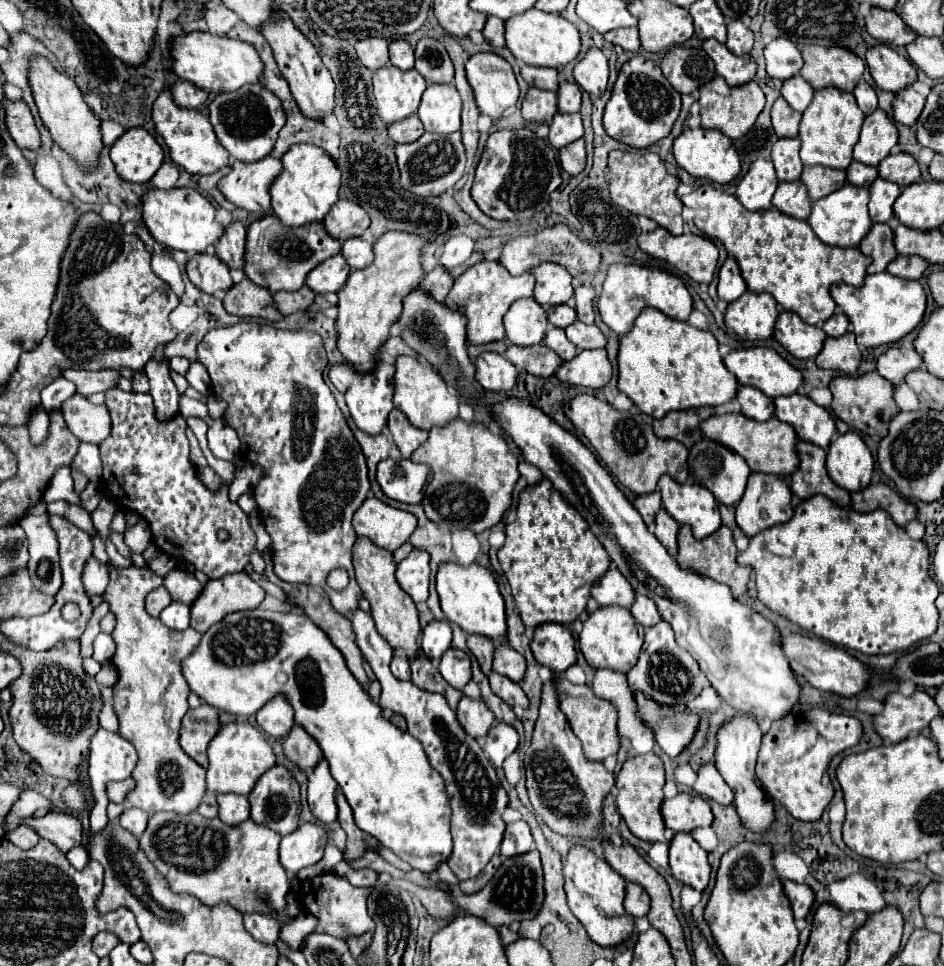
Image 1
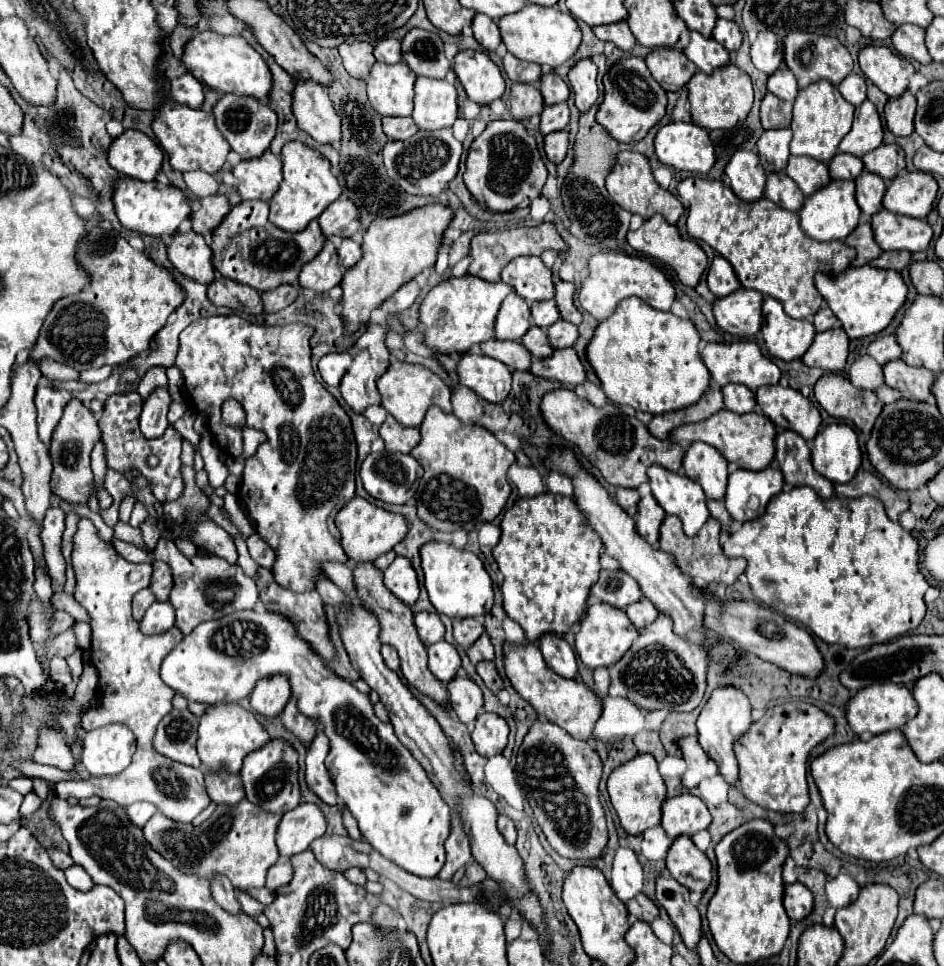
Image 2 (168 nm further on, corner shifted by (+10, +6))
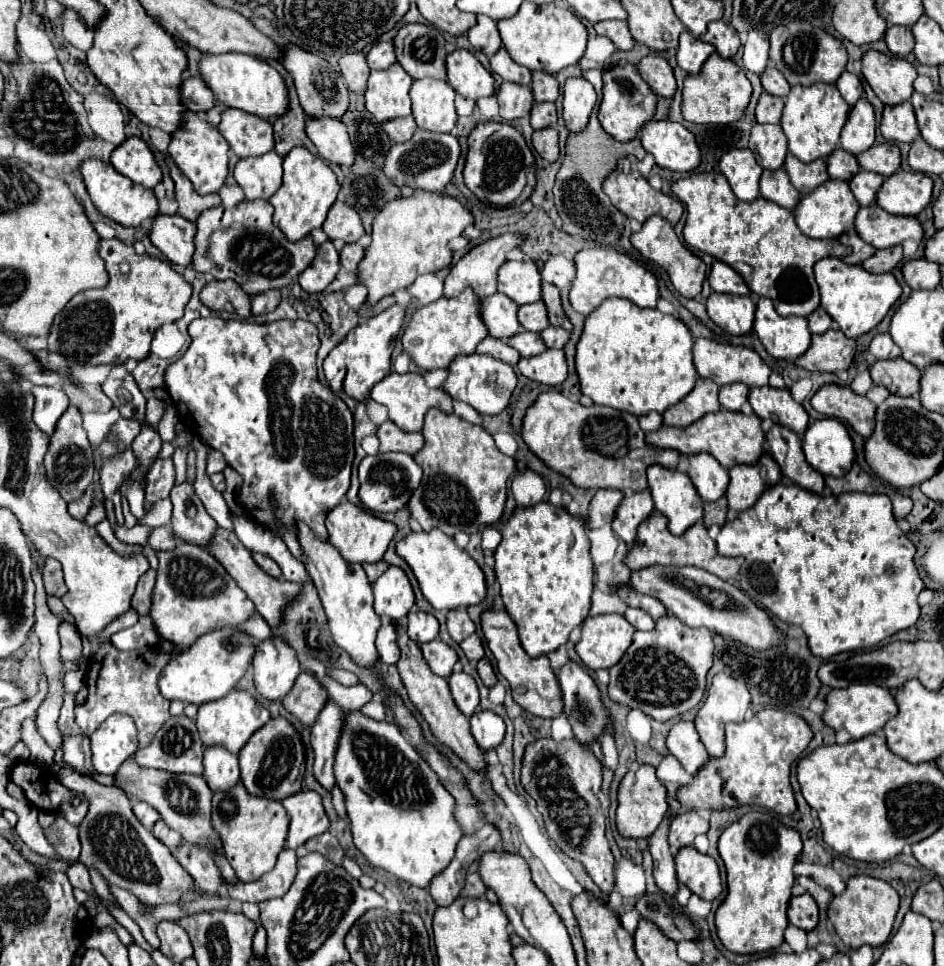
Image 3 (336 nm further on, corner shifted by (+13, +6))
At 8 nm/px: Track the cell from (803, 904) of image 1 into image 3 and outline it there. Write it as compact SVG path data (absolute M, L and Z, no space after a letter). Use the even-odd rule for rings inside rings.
M801 894L801 896L793 896L789 902L789 912L787 918L793 926L809 932L817 926L819 920L819 910L815 900L809 894Z

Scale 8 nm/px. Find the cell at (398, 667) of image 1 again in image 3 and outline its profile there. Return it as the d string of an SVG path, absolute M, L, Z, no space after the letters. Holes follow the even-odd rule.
M383 620L377 632L377 652L385 664L397 664L399 646L397 646L397 626L391 620Z

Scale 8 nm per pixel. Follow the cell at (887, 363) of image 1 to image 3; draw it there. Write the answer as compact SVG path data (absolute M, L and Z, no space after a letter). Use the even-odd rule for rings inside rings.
M877 334L873 340L871 340L871 346L869 346L871 354L875 358L883 358L883 356L901 356L901 348L893 342L893 338L889 334Z

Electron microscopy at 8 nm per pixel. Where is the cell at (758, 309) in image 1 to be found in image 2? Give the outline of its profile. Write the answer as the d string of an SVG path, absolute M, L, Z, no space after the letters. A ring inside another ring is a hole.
M740 288L714 302L716 324L734 336L754 336L762 326L764 296L756 290Z

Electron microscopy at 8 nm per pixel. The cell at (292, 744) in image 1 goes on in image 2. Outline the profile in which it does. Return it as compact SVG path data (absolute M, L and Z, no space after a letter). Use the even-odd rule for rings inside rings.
M290 700L284 708L284 712L280 714L280 720L282 724L286 726L286 730L290 730L302 744L310 744L316 736L316 722L312 722L310 718L304 718L304 714L300 714L296 710L296 704Z

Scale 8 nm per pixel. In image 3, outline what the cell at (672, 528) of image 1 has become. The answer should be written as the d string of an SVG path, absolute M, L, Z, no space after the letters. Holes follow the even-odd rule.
M649 490L635 492L631 496L625 496L621 504L615 510L615 518L611 522L613 532L625 540L633 542L637 538L637 526L641 520L645 520L653 512L653 498Z

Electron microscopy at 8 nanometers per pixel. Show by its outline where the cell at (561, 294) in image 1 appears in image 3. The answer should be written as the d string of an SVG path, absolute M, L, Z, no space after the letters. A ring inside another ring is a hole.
M505 262L499 268L497 290L519 306L541 300L541 276L537 266L533 262Z

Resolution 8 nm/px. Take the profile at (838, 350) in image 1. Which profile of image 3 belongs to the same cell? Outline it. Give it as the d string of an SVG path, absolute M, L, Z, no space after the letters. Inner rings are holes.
M827 330L825 334L813 334L809 350L795 364L809 372L835 372L847 370L853 356L855 340L847 338L841 330Z

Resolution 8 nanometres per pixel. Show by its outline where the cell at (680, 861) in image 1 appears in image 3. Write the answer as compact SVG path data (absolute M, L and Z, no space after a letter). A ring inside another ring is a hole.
M685 848L675 856L675 864L677 880L703 900L713 902L723 892L719 866L709 854L701 854L695 848Z

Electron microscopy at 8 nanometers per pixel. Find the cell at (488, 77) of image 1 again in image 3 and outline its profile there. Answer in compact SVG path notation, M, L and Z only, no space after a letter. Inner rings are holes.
M455 50L447 56L447 80L465 98L493 96L495 80L469 50Z

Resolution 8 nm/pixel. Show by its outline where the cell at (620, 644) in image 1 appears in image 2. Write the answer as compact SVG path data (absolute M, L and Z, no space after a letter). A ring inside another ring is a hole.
M598 602L588 608L586 616L580 620L580 630L576 632L576 652L584 666L598 668L598 666L612 666L616 664L626 650L632 646L632 642L638 638L638 630L632 626L630 618L624 610L608 606L604 602Z

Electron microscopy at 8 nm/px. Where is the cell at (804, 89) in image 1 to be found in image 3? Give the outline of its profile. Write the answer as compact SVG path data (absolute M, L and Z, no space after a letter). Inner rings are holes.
M775 66L765 68L765 72L761 74L761 84L763 84L763 90L767 94L781 96L781 98L785 98L789 94L789 90L791 90L789 82L785 80L785 76Z

